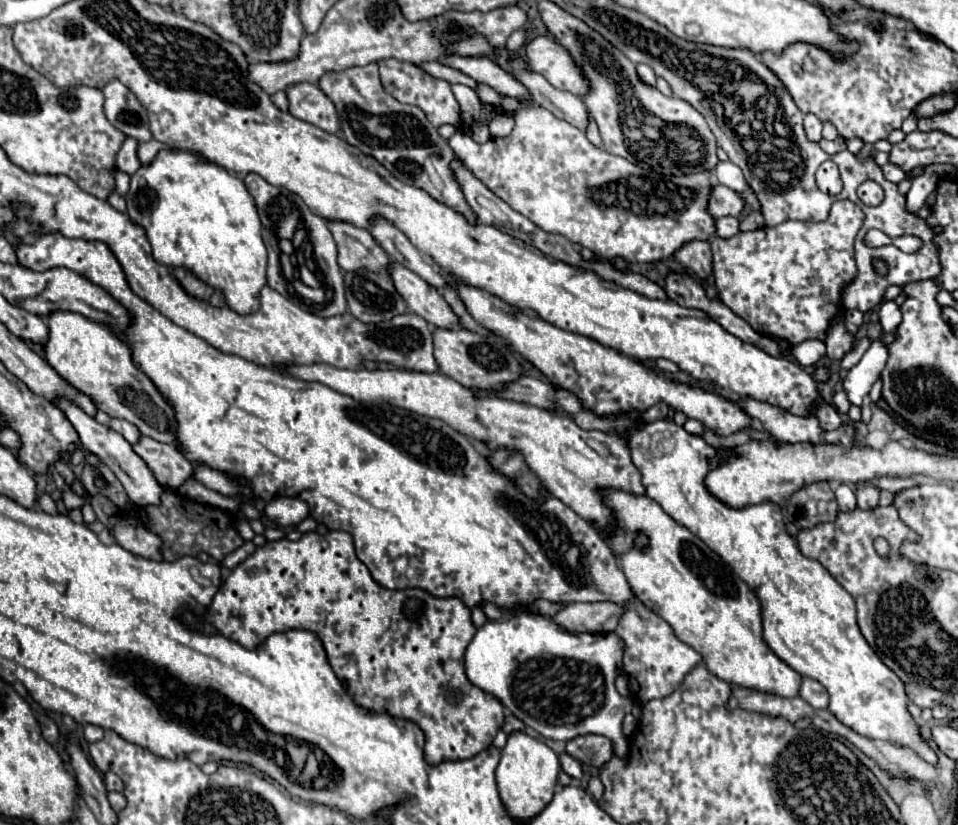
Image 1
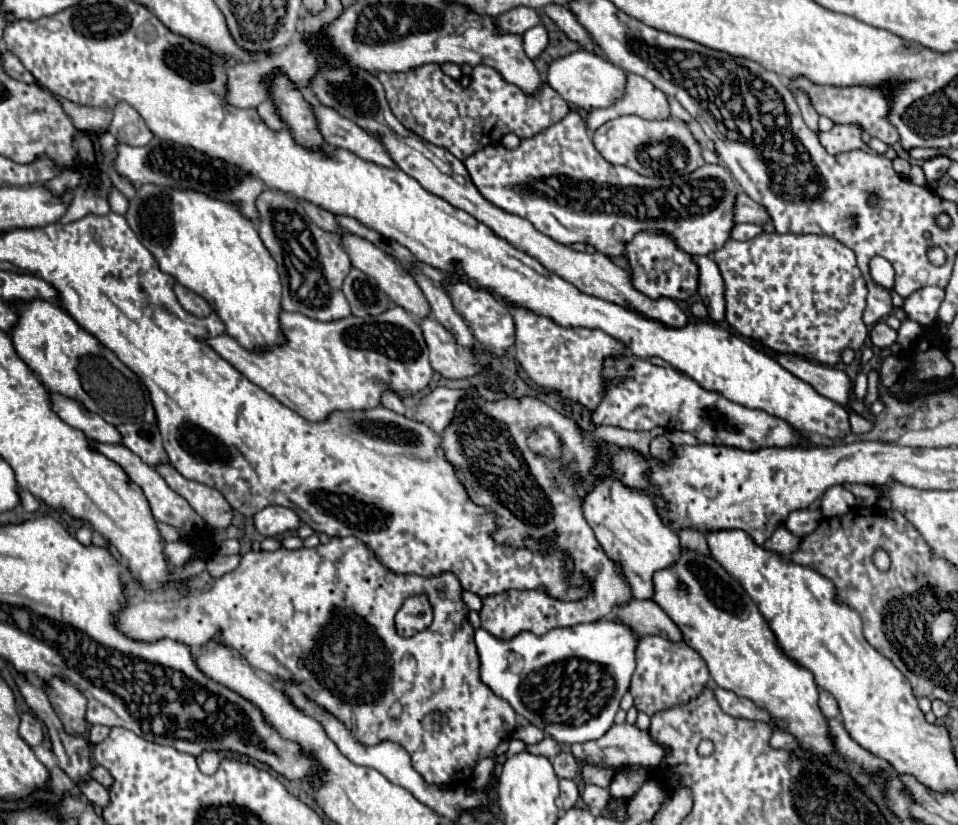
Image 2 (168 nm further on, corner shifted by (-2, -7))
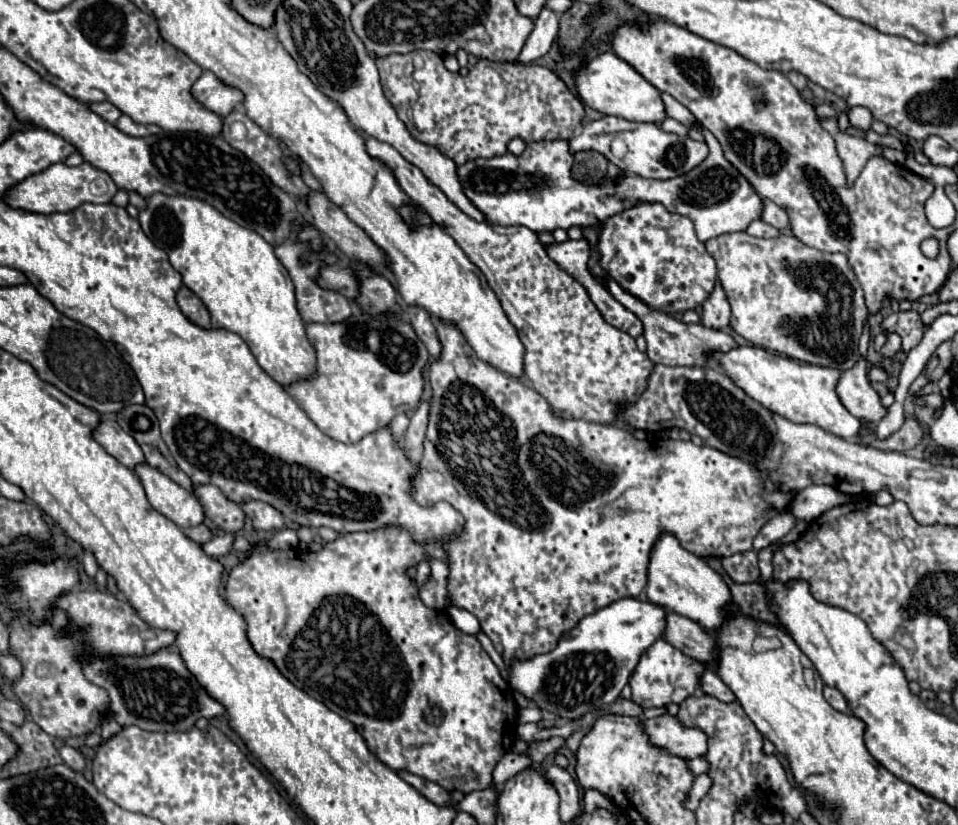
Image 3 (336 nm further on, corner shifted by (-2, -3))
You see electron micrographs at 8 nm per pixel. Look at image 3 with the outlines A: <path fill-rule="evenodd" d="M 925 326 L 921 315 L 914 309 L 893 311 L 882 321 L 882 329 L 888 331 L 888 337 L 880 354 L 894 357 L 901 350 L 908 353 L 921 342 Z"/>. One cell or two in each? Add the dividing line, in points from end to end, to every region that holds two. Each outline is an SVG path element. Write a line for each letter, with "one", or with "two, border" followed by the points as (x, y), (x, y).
A: two, border (888, 332), (894, 331), (900, 337), (902, 349)

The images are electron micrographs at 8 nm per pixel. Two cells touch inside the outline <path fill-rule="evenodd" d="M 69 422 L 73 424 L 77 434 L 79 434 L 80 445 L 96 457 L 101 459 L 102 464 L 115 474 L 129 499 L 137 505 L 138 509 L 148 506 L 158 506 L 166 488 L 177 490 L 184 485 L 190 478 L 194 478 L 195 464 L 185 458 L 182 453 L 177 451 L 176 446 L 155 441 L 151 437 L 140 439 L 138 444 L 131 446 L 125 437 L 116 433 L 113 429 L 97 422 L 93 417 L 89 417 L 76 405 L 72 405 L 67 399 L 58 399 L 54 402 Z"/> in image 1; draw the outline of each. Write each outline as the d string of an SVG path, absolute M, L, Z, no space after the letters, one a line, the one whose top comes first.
M58 399L54 402L58 405L61 411L65 412L65 416L69 419L69 422L73 424L77 434L79 434L80 445L90 453L94 453L96 457L101 459L102 464L115 474L115 477L119 479L121 485L125 488L125 491L129 499L137 505L138 509L144 509L148 506L158 506L161 503L161 497L163 492L166 491L166 487L163 487L153 471L149 469L147 463L135 453L133 447L126 441L125 437L122 437L120 433L116 433L113 429L101 423L97 422L93 417L89 417L87 413L84 413L76 405L72 405L67 399Z
M142 436L138 444L132 447L163 487L177 490L194 478L195 464L179 453L176 446Z

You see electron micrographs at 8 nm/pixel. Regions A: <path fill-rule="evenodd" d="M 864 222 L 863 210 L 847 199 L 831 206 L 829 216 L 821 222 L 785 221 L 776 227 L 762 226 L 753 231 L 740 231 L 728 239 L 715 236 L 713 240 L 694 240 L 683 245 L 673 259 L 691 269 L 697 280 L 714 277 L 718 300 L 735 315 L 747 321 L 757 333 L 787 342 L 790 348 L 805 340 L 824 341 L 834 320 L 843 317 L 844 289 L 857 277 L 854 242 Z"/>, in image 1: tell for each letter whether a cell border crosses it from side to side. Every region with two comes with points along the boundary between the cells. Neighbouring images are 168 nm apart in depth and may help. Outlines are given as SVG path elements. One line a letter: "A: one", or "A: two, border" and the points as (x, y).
A: two, border (710, 242), (712, 259), (712, 275)

